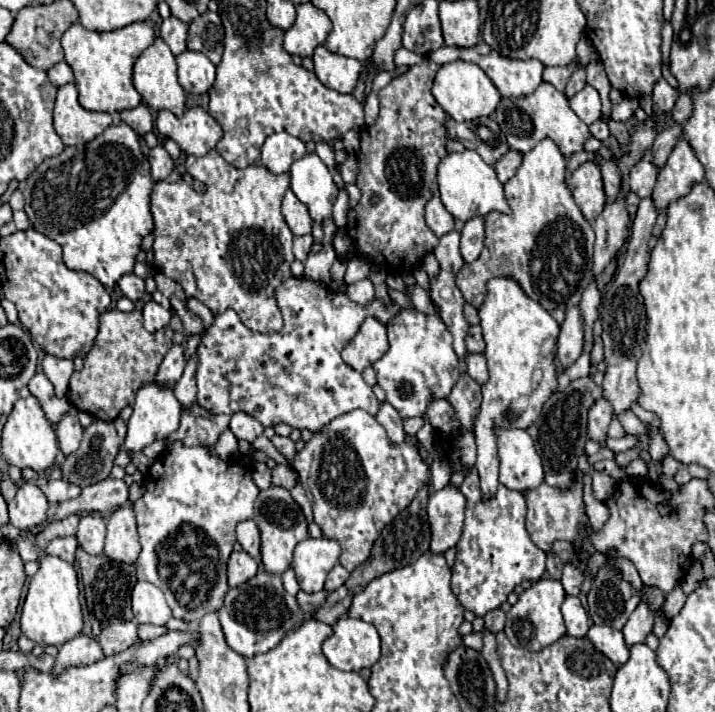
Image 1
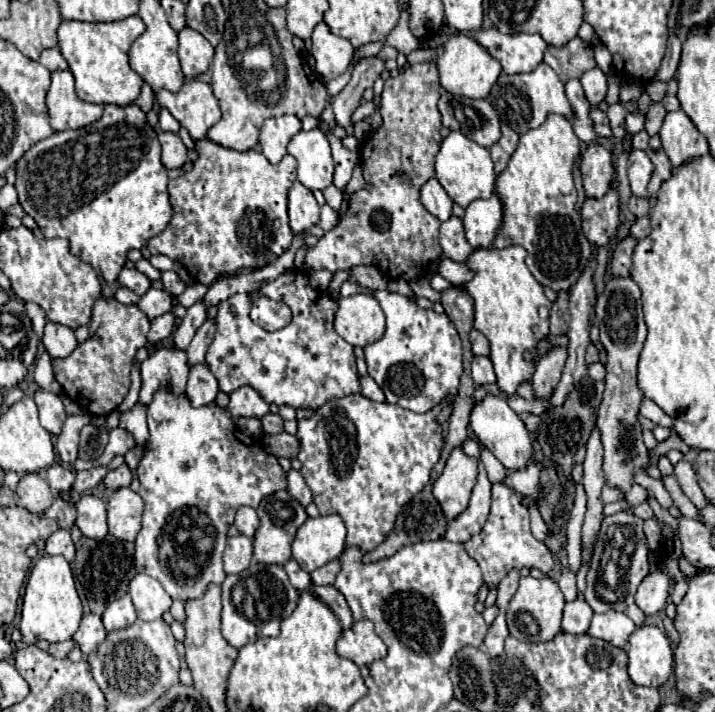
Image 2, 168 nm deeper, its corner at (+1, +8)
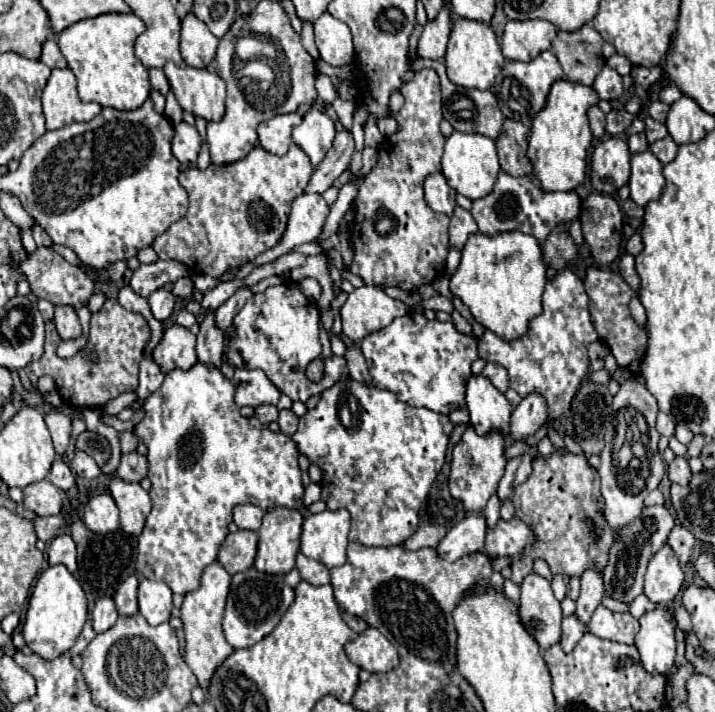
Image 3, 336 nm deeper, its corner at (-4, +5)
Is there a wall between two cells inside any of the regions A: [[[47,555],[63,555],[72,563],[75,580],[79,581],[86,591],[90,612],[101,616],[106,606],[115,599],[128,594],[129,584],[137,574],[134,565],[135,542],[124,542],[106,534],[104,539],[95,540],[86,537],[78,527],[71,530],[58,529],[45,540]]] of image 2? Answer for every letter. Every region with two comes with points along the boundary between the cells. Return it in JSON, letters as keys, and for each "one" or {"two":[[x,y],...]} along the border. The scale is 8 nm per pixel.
{"A":{"two":[[70,530],[70,537],[75,550],[72,563]]}}

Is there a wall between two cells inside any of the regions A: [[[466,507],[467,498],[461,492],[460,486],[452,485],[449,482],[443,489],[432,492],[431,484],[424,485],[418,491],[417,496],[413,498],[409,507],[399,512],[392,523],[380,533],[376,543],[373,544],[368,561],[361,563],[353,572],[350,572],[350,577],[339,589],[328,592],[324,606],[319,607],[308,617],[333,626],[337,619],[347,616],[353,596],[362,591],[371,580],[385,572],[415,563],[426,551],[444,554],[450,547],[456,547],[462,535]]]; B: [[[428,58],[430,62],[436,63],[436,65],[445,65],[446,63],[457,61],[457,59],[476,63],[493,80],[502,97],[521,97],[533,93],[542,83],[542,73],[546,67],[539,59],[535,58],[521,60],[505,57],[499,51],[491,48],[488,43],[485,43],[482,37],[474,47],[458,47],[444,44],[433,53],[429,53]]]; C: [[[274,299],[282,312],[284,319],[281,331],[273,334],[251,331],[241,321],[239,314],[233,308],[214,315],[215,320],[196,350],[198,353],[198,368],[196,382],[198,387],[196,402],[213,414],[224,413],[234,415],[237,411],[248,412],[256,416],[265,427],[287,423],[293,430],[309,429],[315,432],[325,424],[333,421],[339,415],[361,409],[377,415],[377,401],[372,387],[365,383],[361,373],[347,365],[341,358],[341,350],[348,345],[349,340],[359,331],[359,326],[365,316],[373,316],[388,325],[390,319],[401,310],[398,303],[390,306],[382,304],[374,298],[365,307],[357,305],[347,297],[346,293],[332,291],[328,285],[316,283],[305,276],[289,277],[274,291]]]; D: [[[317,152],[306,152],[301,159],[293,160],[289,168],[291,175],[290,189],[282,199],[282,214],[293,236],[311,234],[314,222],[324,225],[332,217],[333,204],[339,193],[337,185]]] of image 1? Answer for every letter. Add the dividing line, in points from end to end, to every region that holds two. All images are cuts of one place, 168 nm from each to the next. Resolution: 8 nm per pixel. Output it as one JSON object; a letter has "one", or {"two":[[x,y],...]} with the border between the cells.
{"A":{"two":[[432,492],[425,506],[431,532],[430,549]]},"B":"one","C":"one","D":{"two":[[290,187],[290,190],[306,206],[310,217],[314,221]]}}

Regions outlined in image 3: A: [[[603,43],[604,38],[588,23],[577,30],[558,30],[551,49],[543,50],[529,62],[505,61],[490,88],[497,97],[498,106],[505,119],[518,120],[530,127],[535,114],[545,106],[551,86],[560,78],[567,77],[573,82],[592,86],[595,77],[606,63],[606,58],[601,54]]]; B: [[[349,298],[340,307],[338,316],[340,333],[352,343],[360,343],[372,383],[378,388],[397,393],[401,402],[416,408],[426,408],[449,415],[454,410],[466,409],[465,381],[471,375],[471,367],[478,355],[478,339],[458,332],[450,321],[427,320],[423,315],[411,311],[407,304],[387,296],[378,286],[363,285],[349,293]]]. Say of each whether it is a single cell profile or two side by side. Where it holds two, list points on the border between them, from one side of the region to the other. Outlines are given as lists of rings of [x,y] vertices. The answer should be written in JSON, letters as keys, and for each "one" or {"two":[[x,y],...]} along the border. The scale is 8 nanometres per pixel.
{"A":{"two":[[551,49],[550,51],[560,65],[564,76]]},"B":{"two":[[410,311],[395,317],[387,325],[368,333],[360,342]]}}

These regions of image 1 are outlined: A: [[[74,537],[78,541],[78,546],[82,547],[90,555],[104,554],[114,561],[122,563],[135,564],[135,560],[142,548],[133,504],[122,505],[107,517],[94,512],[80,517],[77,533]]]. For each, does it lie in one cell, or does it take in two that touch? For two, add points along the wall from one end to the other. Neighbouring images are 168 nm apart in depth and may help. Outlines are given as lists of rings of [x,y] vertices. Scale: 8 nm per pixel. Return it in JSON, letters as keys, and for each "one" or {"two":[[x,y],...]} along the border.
{"A":{"two":[[107,517],[103,545],[104,553]]}}

